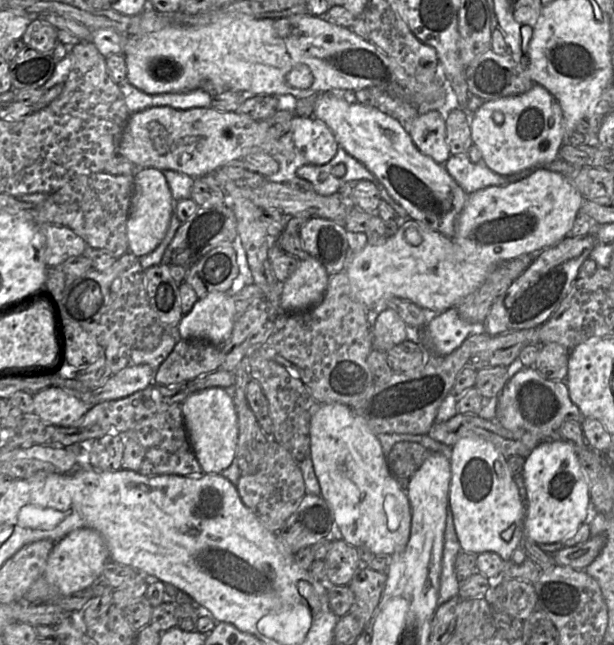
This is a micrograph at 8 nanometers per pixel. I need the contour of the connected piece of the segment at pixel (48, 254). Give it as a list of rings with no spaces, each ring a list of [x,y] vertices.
[[[49,223],[39,227],[46,238],[45,263],[48,267],[60,266],[68,258],[87,252],[87,243],[73,230]]]

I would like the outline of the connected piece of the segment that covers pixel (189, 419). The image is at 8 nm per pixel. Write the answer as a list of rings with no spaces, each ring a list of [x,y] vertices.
[[[211,387],[189,395],[181,404],[188,439],[203,473],[221,474],[236,457],[238,422],[233,398],[225,388]]]

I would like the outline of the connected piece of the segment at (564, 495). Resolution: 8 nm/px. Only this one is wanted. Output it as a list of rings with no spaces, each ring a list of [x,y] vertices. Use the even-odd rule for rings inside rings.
[[[560,437],[541,442],[525,459],[522,476],[527,500],[522,522],[526,536],[538,545],[573,536],[585,523],[590,502],[588,479],[575,446]]]

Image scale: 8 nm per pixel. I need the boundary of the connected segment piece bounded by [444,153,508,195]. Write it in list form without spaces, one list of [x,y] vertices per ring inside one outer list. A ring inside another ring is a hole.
[[[467,153],[451,155],[444,167],[468,195],[489,186],[504,186],[508,183],[506,176],[493,172],[483,162],[472,162]]]

